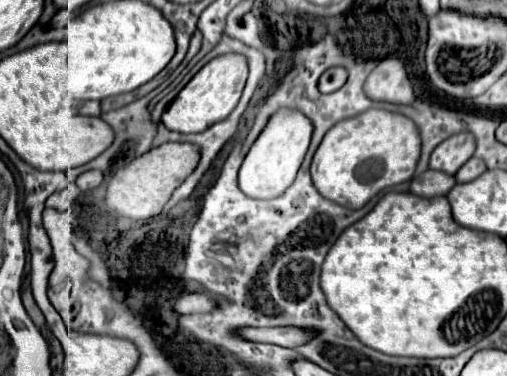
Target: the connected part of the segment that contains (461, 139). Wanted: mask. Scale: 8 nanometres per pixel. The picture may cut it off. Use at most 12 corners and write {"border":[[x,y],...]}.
{"border":[[469,133],[453,135],[435,147],[429,169],[455,175],[471,159]]}

